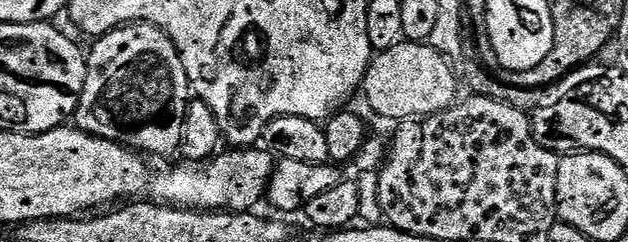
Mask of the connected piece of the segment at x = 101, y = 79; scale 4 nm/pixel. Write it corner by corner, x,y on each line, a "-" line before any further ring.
135,23
97,38
88,49
84,91
72,121
84,133
115,141
139,155
178,153
188,104
186,72
178,49
163,29

